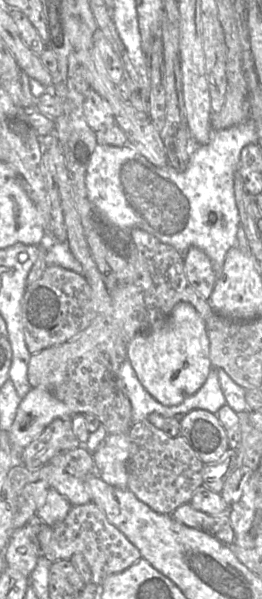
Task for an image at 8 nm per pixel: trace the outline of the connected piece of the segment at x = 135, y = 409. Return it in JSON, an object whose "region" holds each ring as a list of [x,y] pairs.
{"region":[[[128,360],[119,368],[119,377],[124,385],[124,391],[132,407],[132,423],[145,420],[150,414],[158,413],[164,418],[174,417],[179,413],[179,407],[165,406],[155,400],[140,383]]]}

